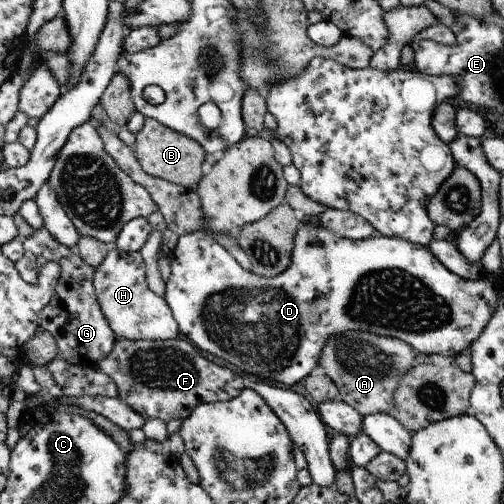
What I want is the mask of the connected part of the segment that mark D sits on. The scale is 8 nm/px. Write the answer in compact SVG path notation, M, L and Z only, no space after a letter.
M306 220L299 227L296 236L294 236L294 248L292 248L291 263L289 267L278 276L264 277L254 274L249 269L245 269L223 246L220 246L210 235L203 232L191 232L184 236L176 238L175 248L170 254L171 275L165 282L166 291L165 299L170 305L174 320L178 324L181 336L190 340L194 346L200 351L208 352L212 356L218 356L222 360L226 360L228 364L236 366L240 372L253 375L254 379L260 377L275 383L281 382L286 387L298 384L300 380L304 380L310 375L310 372L318 366L320 354L326 340L336 336L336 334L344 334L348 330L360 330L360 332L372 332L380 336L388 336L399 338L409 344L417 353L438 354L452 359L458 354L467 353L472 346L472 342L482 334L482 330L486 328L486 324L490 322L494 310L496 310L496 302L498 302L497 291L487 280L470 280L465 279L454 272L450 272L440 260L434 258L434 254L429 252L426 246L414 244L409 240L400 237L385 237L377 235L374 238L365 238L360 240L352 240L339 237L338 234L320 228L313 220Z

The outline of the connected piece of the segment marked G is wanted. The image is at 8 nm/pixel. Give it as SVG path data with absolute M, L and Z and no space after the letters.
M44 227L35 230L34 234L30 234L30 238L22 241L23 258L15 262L15 268L19 272L20 278L23 278L28 284L38 284L39 271L47 261L56 262L62 270L55 299L50 300L40 311L40 328L50 332L55 338L60 358L74 366L96 366L100 360L104 360L112 352L117 340L98 304L98 298L96 298L96 291L92 284L95 268L88 266L86 261L78 256L75 249L66 248L60 242L56 242Z

